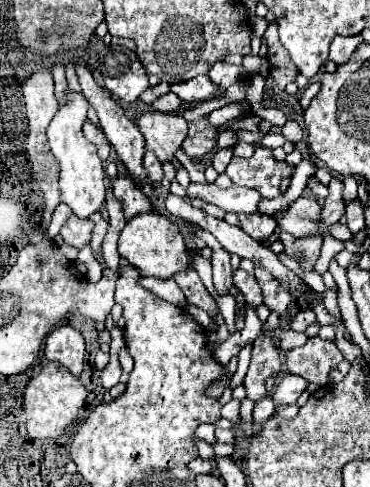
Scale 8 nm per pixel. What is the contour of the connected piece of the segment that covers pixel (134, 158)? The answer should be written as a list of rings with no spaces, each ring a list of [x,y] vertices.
[[[77,65],[77,75],[79,75],[79,83],[81,83],[81,89],[83,89],[83,95],[87,95],[89,103],[95,107],[97,111],[97,117],[99,117],[99,123],[101,123],[101,129],[105,133],[105,137],[109,139],[109,143],[113,145],[113,149],[117,151],[117,155],[121,157],[123,165],[127,167],[127,171],[135,177],[135,179],[141,179],[145,181],[147,179],[147,173],[143,169],[143,155],[145,155],[145,143],[143,143],[143,135],[139,131],[139,127],[135,127],[135,123],[131,119],[125,117],[123,109],[117,105],[117,101],[113,101],[111,97],[105,95],[103,87],[95,81],[95,75],[93,71],[87,67],[87,65]]]

